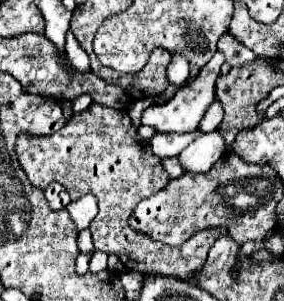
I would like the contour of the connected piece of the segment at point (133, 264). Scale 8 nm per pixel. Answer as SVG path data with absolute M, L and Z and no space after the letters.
M93 103L85 111L75 113L55 135L47 135L43 139L19 135L17 155L21 167L27 169L31 183L37 187L45 189L51 181L57 181L67 189L71 201L81 199L85 193L93 193L97 197L101 221L93 221L89 227L95 249L115 253L127 269L189 279L203 267L211 243L215 243L219 235L227 233L223 227L209 228L195 233L179 247L159 243L141 233L129 233L129 211L133 211L141 199L163 189L169 175L161 169L161 159L151 151L149 141L145 141L137 133L137 127L133 127L127 111Z

